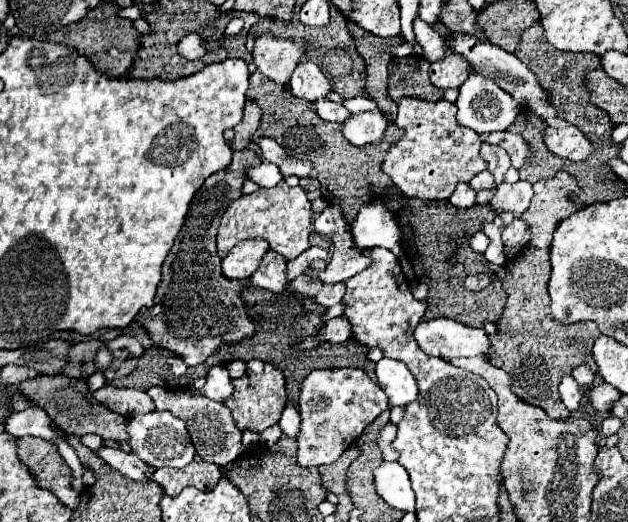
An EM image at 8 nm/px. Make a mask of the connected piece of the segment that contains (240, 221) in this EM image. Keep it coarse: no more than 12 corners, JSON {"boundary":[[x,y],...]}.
{"boundary":[[286,181],[230,203],[218,255],[264,237],[290,261],[310,247],[312,203]]}

